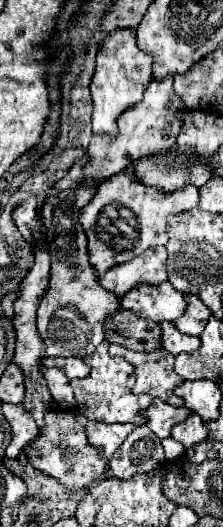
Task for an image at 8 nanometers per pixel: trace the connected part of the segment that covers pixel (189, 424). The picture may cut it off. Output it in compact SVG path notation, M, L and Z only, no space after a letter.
M191 413L187 421L177 423L171 429L171 437L177 439L179 443L183 443L183 447L191 447L191 445L207 439L207 423L203 423L203 419L199 415Z

